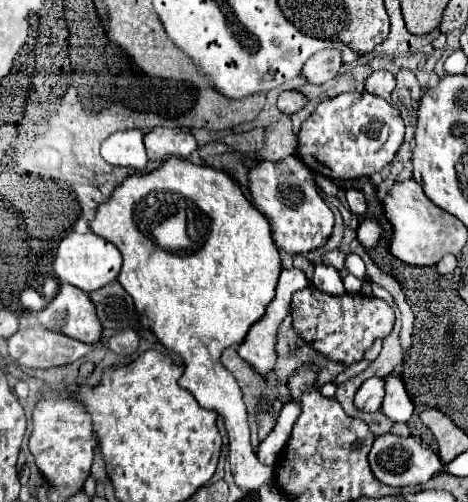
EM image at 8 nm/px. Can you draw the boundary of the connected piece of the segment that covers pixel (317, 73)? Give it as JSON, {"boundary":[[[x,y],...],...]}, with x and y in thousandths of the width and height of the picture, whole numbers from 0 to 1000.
{"boundary":[[[699,96],[699,100],[677,104],[652,124],[647,147],[665,167],[690,167],[720,151],[729,127],[733,127],[729,104],[720,96]]]}

